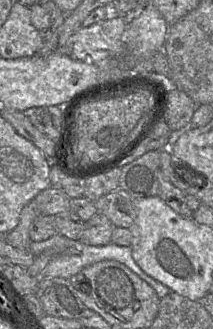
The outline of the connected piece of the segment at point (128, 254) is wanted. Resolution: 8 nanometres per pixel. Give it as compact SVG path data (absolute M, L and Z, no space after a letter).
M56 233L54 236L44 241L40 242L31 241L29 250L34 256L38 256L44 251L53 252L53 258L47 264L45 269L42 271L41 277L39 279L46 279L48 277L63 277L71 279L73 276L78 274L83 268L93 263L102 260L116 260L126 265L140 278L145 280L155 290L159 298L162 298L169 292L171 292L171 290L167 286L153 279L137 265L137 263L134 261L132 257L132 249L130 246L119 246L111 242L108 243L107 245L93 246L88 245L81 240L72 240Z

